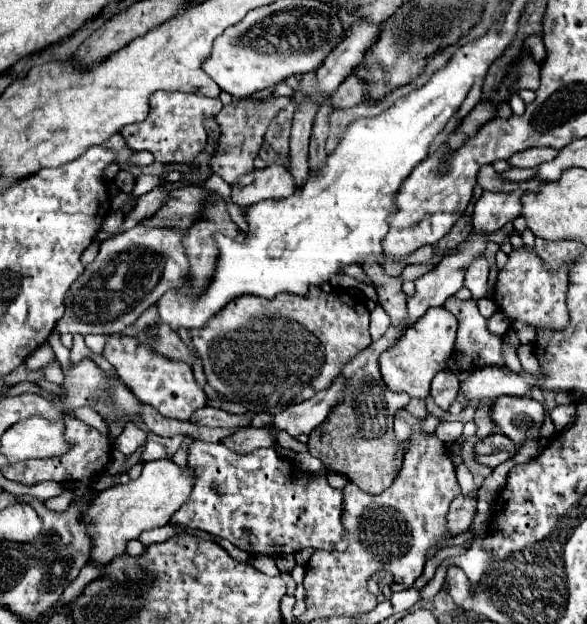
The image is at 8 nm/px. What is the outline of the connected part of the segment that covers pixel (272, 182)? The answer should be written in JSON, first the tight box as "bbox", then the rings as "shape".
{"bbox":[232,161,296,209],"shape":[[[274,161],[264,169],[254,169],[252,173],[240,177],[238,183],[232,187],[232,201],[244,209],[262,199],[288,197],[294,191],[296,183],[290,175],[290,169]]]}

